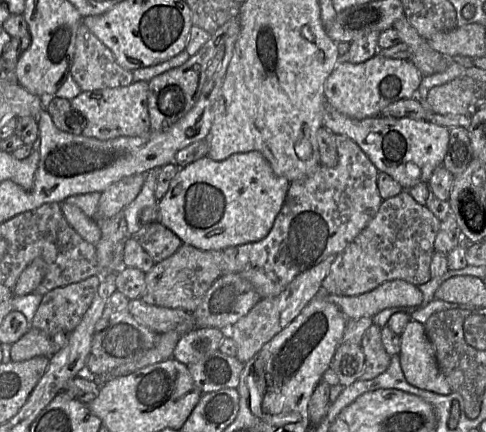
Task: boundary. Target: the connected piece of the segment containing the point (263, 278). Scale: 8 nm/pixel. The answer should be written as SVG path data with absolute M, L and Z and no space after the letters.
M337 134L335 140L338 152L336 166L327 167L320 163L312 173L291 181L284 204L276 216L269 234L260 241L224 249L221 275L238 273L252 284L261 299L277 296L296 276L316 266L329 255L341 253L367 226L383 202L377 186L379 170L351 138Z

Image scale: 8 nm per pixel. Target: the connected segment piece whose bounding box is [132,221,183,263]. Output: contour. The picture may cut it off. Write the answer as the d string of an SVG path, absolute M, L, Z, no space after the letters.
M159 221L142 225L132 237L152 257L155 263L173 255L183 244L173 231Z

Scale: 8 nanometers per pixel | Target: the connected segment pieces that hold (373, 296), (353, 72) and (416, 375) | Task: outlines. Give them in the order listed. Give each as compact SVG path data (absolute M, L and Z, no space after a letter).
M404 280L386 281L375 289L357 296L339 296L322 292L326 300L336 304L347 319L374 317L384 309L420 305L423 296L419 288Z
M377 53L359 64L339 61L325 81L324 93L326 101L340 113L361 120L381 116L385 107L401 99L415 98L422 78L410 60L385 58Z
M411 319L400 338L399 359L408 383L440 395L452 393L449 383L435 361L424 324Z

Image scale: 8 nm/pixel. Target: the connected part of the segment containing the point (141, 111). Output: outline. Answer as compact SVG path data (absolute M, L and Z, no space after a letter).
M133 82L126 87L81 92L70 100L75 118L84 121L82 136L109 140L117 137L138 137L150 131L148 82Z

